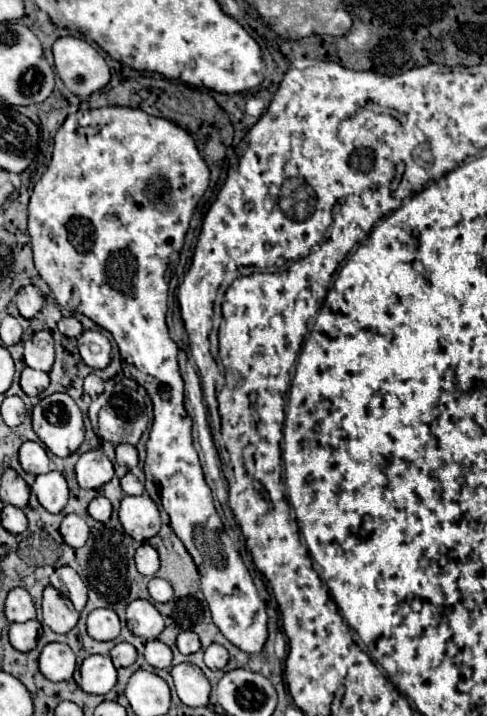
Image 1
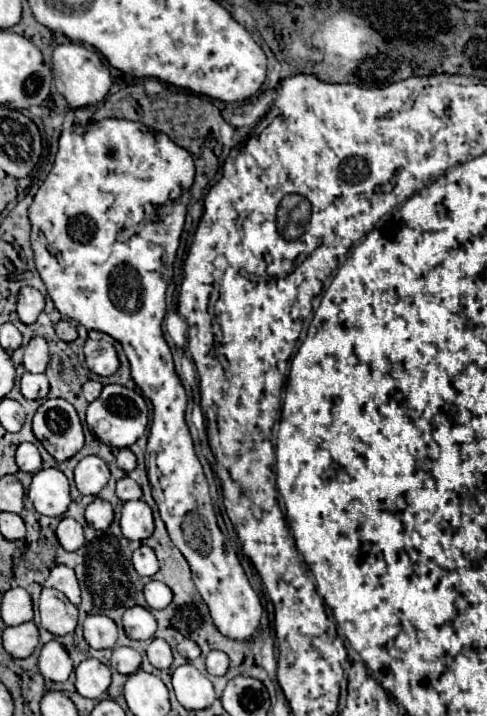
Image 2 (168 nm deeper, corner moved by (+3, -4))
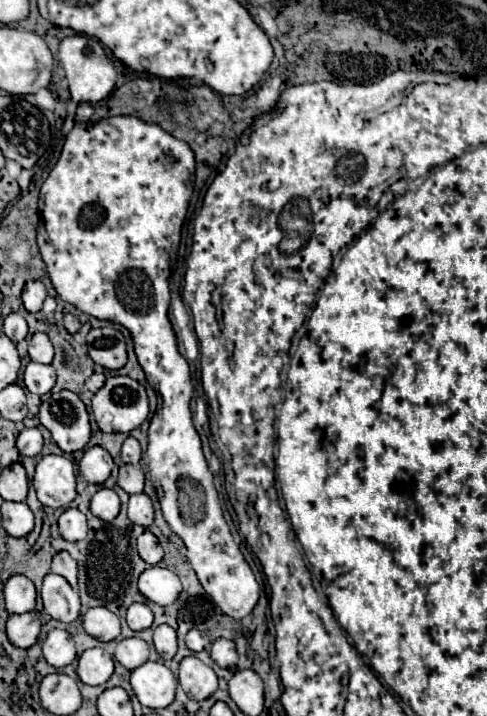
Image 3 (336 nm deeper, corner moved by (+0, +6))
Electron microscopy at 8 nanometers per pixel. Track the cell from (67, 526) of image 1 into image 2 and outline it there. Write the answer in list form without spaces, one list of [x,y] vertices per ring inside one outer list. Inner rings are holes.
[[[64,518],[60,524],[58,524],[58,540],[62,544],[64,550],[78,550],[84,546],[84,532],[82,532],[82,526],[74,520],[74,518]]]

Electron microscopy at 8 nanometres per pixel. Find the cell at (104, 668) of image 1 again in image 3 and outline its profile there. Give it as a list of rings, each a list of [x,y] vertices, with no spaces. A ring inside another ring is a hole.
[[[101,648],[85,650],[83,656],[79,658],[77,674],[83,684],[89,684],[89,686],[105,684],[113,674],[113,656]]]

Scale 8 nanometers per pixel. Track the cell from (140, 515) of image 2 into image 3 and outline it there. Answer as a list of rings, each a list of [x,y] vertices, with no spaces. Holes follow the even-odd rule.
[[[133,494],[127,504],[127,514],[133,524],[139,524],[143,528],[153,524],[153,504],[147,494]]]

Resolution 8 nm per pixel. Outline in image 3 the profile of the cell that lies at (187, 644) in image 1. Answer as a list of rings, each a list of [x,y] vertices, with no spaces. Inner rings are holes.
[[[193,628],[193,630],[189,630],[189,634],[185,636],[185,644],[187,644],[189,650],[193,650],[193,652],[201,652],[201,650],[209,648],[209,638],[203,636],[201,632],[197,632],[197,630]]]

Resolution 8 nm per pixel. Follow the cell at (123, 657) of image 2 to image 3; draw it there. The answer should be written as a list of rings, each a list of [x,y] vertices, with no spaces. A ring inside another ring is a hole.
[[[125,638],[125,640],[117,642],[115,660],[121,666],[125,666],[127,670],[135,670],[143,662],[147,662],[147,658],[149,658],[149,650],[147,650],[145,640],[141,640],[141,638]]]

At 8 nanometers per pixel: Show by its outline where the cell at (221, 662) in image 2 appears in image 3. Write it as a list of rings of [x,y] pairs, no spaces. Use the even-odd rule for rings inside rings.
[[[217,638],[213,644],[211,644],[211,658],[217,666],[221,668],[231,668],[235,662],[237,662],[237,650],[235,650],[235,644],[231,640],[225,640],[225,638]]]

